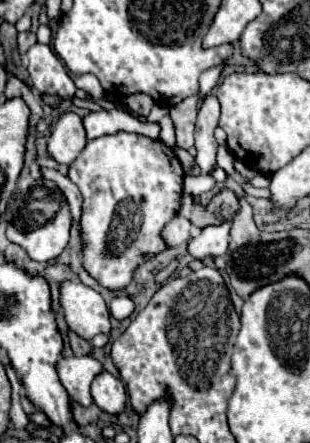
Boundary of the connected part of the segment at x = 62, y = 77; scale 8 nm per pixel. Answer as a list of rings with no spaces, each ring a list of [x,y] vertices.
[[[36,43],[28,49],[26,57],[30,81],[42,95],[52,95],[60,99],[74,97],[76,85],[50,45]]]

